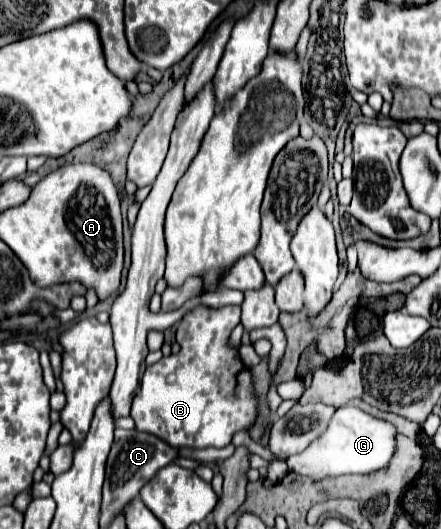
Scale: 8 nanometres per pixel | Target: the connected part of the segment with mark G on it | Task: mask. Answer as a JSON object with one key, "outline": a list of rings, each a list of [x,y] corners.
{"outline":[[[356,406],[338,408],[328,422],[328,428],[300,454],[290,456],[288,468],[300,476],[308,476],[312,482],[336,478],[344,474],[370,474],[384,468],[394,456],[396,428],[390,422],[378,420]]]}

